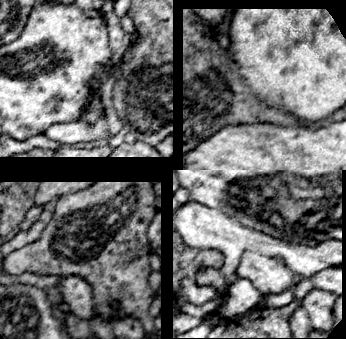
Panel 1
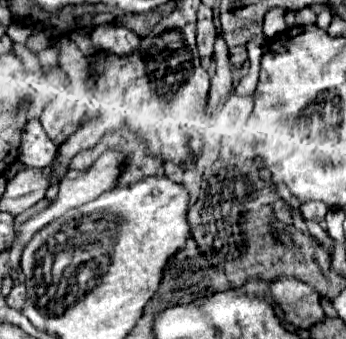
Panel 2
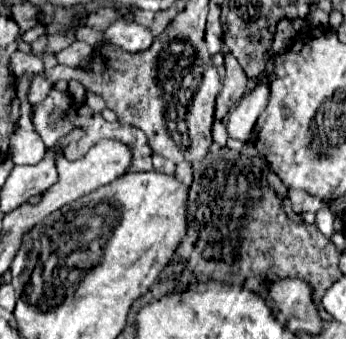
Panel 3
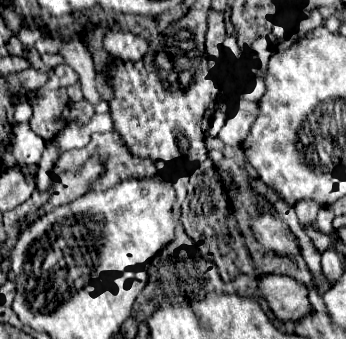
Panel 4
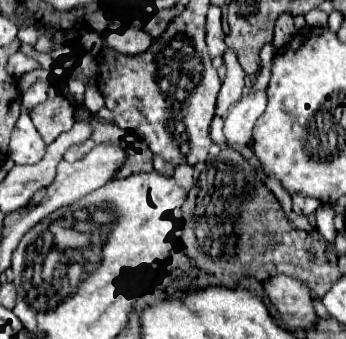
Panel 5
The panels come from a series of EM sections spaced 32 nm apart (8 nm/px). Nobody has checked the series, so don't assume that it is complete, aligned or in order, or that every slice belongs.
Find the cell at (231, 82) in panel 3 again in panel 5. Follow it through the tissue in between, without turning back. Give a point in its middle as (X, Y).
(232, 87)

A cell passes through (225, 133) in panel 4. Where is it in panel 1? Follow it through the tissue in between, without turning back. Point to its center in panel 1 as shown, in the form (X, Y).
(71, 132)

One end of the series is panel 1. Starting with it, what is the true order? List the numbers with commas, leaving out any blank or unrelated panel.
1, 3, 5, 2, 4

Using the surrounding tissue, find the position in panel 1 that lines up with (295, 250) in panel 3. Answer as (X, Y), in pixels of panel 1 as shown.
(162, 11)

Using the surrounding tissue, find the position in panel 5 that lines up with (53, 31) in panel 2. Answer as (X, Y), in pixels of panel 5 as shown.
(63, 34)

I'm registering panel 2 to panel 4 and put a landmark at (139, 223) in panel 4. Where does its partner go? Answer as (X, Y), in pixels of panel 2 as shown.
(149, 226)

